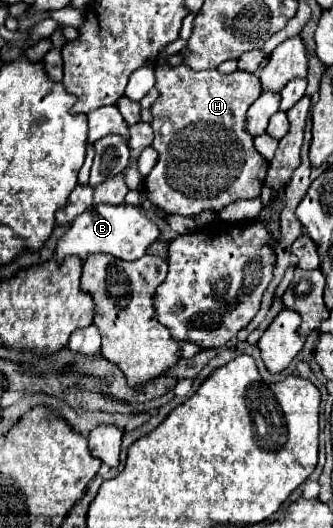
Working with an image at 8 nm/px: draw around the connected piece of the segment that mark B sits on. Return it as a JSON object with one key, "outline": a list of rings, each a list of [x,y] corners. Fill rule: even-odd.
{"outline":[[[93,205],[83,215],[79,215],[69,231],[59,239],[55,261],[61,263],[69,255],[79,255],[81,259],[87,259],[93,253],[107,253],[123,261],[135,261],[145,255],[147,247],[159,239],[161,231],[159,227],[141,211],[137,205]]]}

